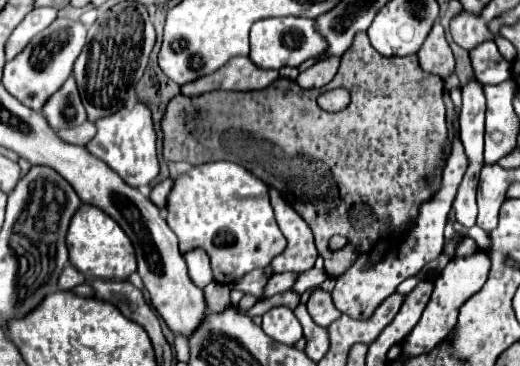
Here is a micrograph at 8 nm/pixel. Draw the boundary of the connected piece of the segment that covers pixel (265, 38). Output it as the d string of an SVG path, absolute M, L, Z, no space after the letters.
M280 17L280 19L262 19L252 25L250 31L250 61L262 69L282 69L298 67L306 59L318 57L326 49L326 41L316 33L312 19L302 17Z

